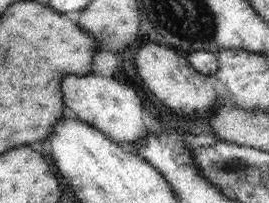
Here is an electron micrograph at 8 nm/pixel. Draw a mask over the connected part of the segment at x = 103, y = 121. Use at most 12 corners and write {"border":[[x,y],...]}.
{"border":[[67,73],[66,113],[130,150],[149,133],[135,91]]}

